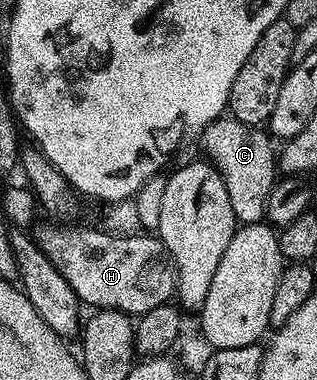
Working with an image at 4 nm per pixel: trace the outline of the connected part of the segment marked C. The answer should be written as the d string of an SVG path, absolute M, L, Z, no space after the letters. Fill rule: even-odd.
M220 116L201 135L207 149L206 157L225 180L235 217L243 224L264 221L267 197L277 181L277 150L271 147L272 139L263 132L254 126L241 124L236 118Z

